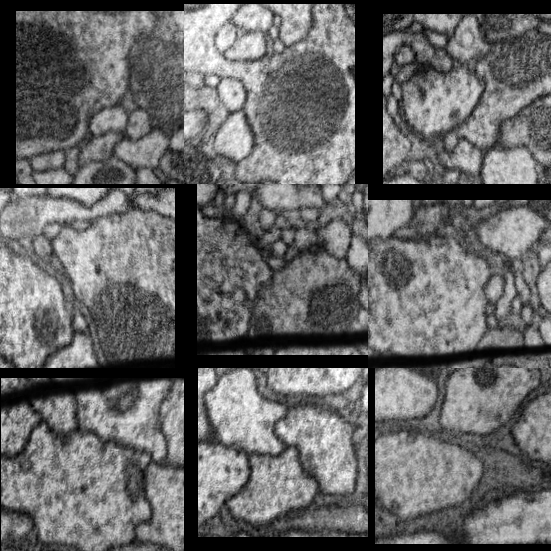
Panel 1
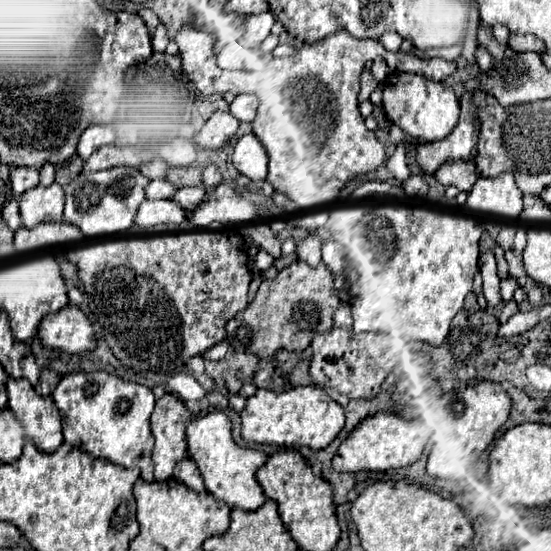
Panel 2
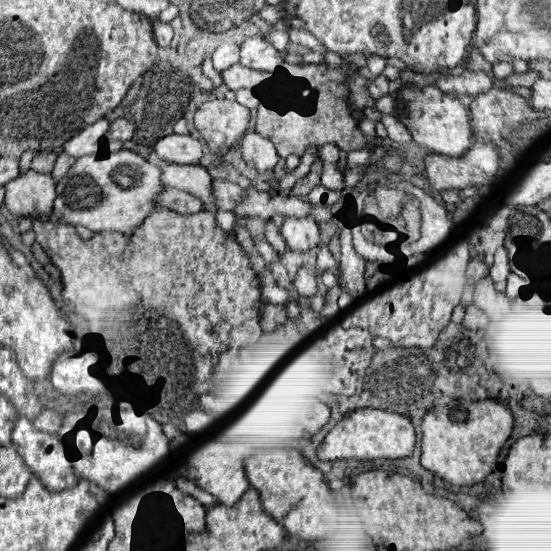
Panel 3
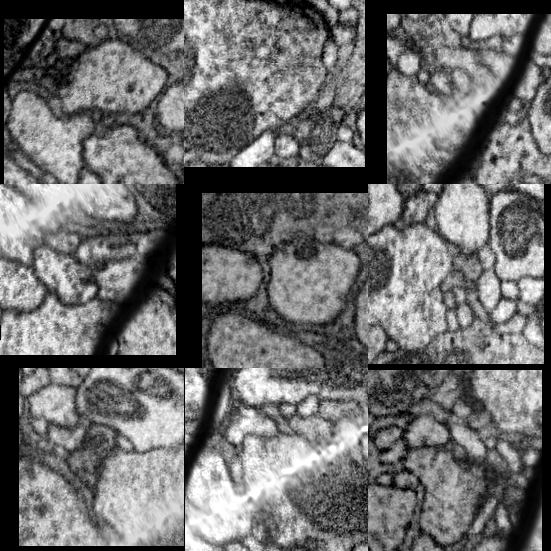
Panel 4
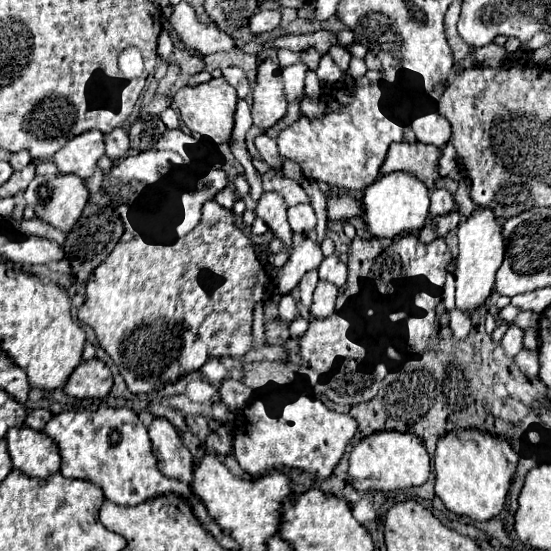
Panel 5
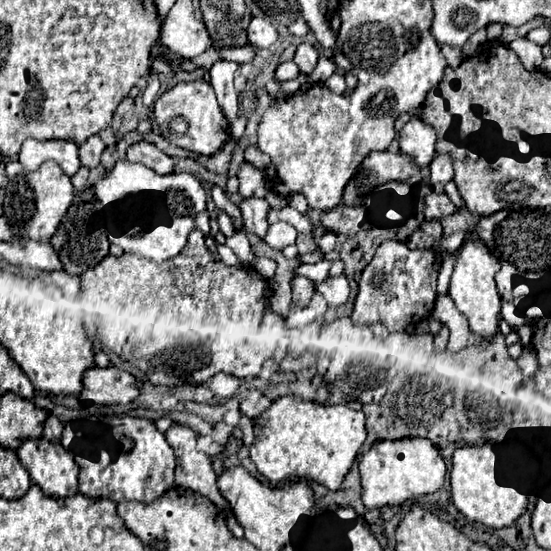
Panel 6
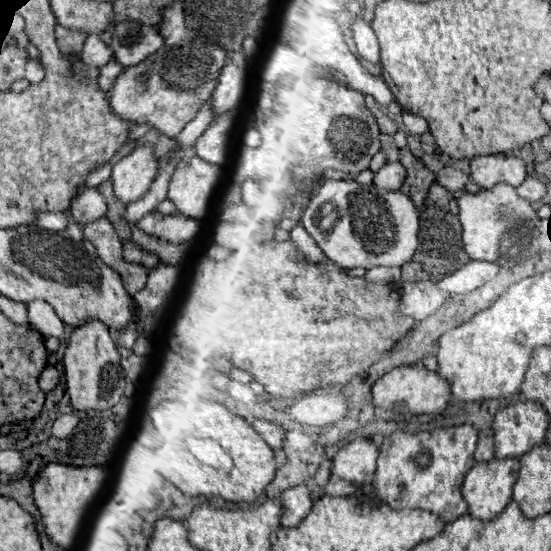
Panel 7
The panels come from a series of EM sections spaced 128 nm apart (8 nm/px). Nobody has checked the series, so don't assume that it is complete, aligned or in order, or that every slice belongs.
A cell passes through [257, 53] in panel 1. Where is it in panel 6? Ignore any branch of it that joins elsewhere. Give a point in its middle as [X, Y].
[262, 35]

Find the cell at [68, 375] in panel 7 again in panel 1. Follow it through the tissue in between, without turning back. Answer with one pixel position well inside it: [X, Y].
[507, 175]

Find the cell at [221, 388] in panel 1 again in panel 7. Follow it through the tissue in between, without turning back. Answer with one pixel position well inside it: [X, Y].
[241, 536]

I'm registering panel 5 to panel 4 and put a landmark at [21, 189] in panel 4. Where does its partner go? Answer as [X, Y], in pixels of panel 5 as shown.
[20, 353]

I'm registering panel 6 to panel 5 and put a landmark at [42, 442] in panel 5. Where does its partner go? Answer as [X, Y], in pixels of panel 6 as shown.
[56, 444]

